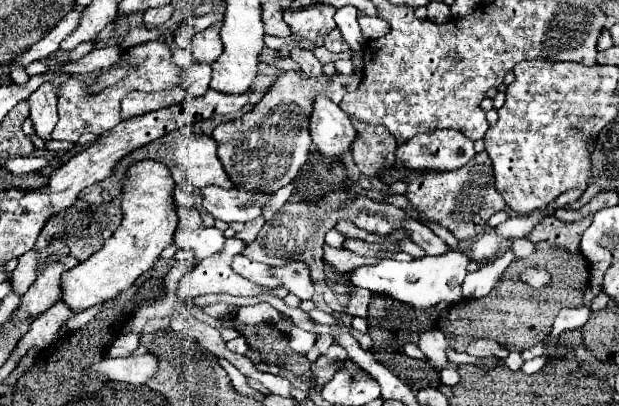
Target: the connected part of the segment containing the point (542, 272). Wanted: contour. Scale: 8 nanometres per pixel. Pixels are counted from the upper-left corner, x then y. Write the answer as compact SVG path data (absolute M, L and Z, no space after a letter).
M526 268L520 274L520 280L532 288L542 288L550 284L550 272L546 268Z

